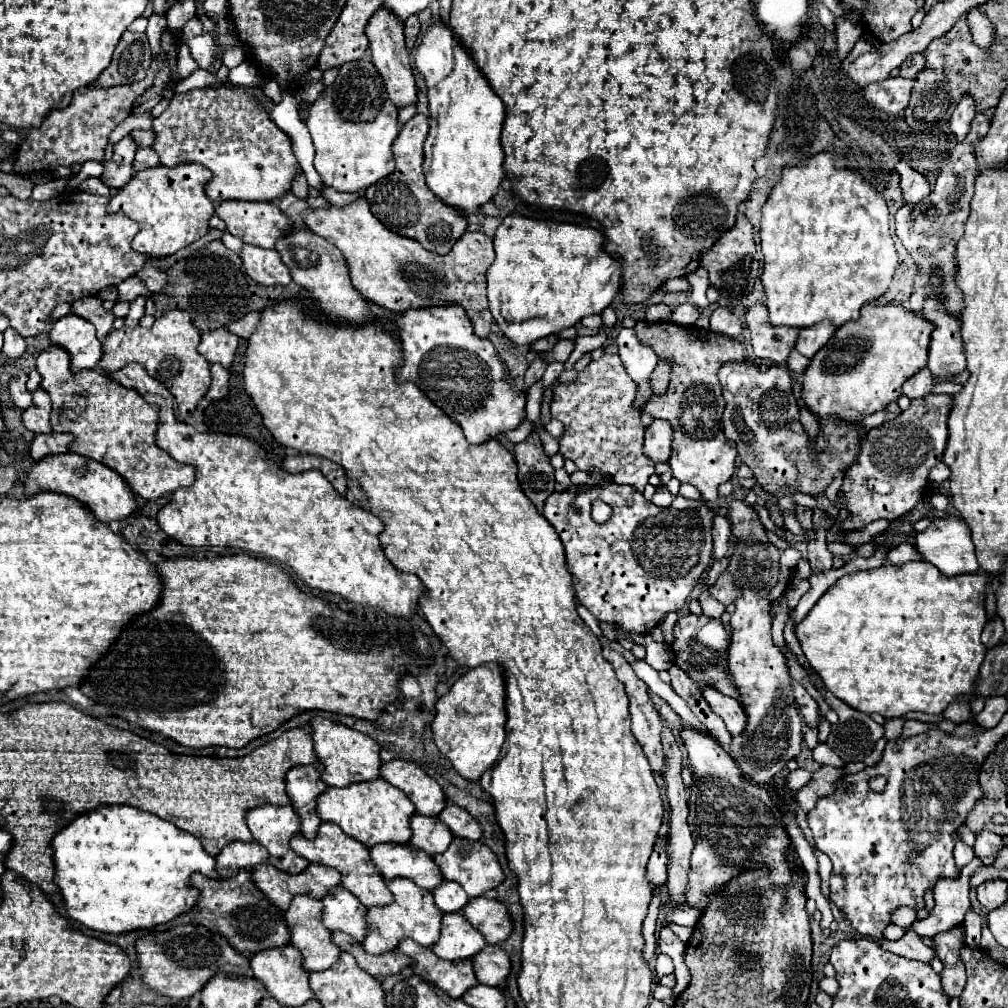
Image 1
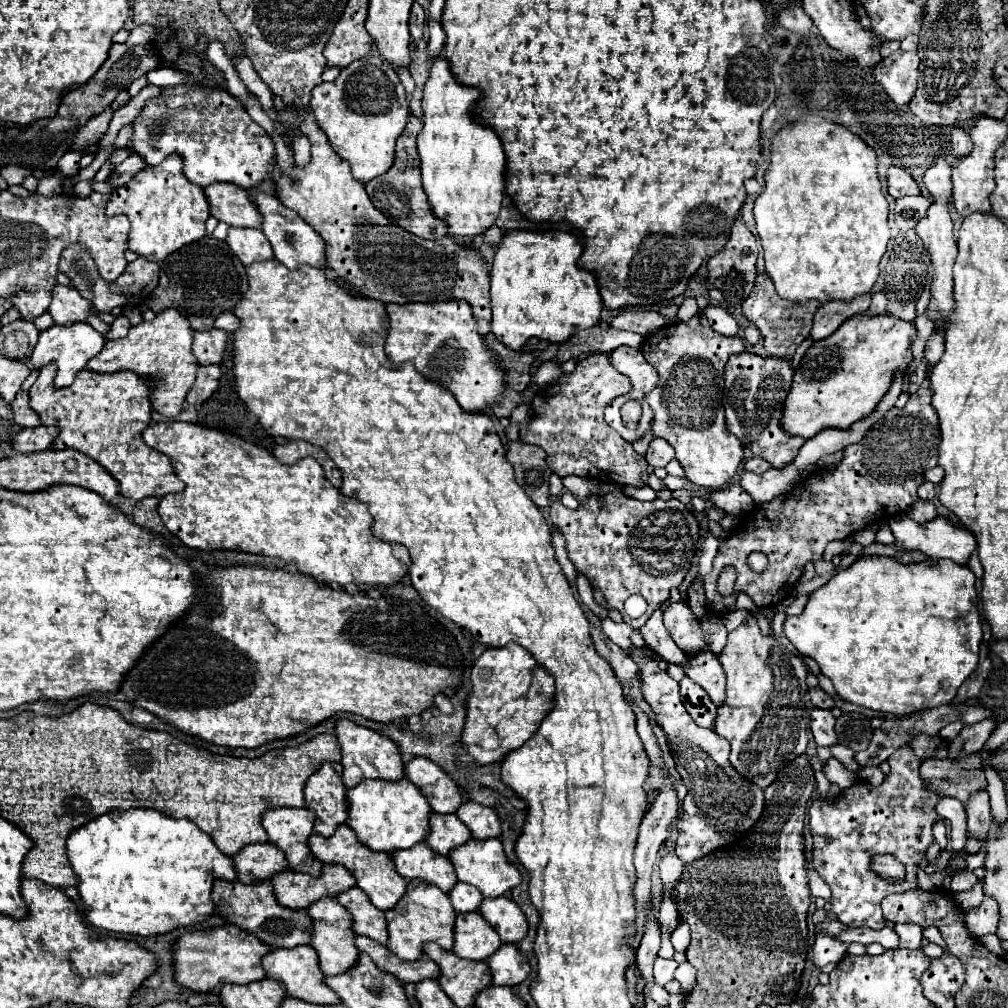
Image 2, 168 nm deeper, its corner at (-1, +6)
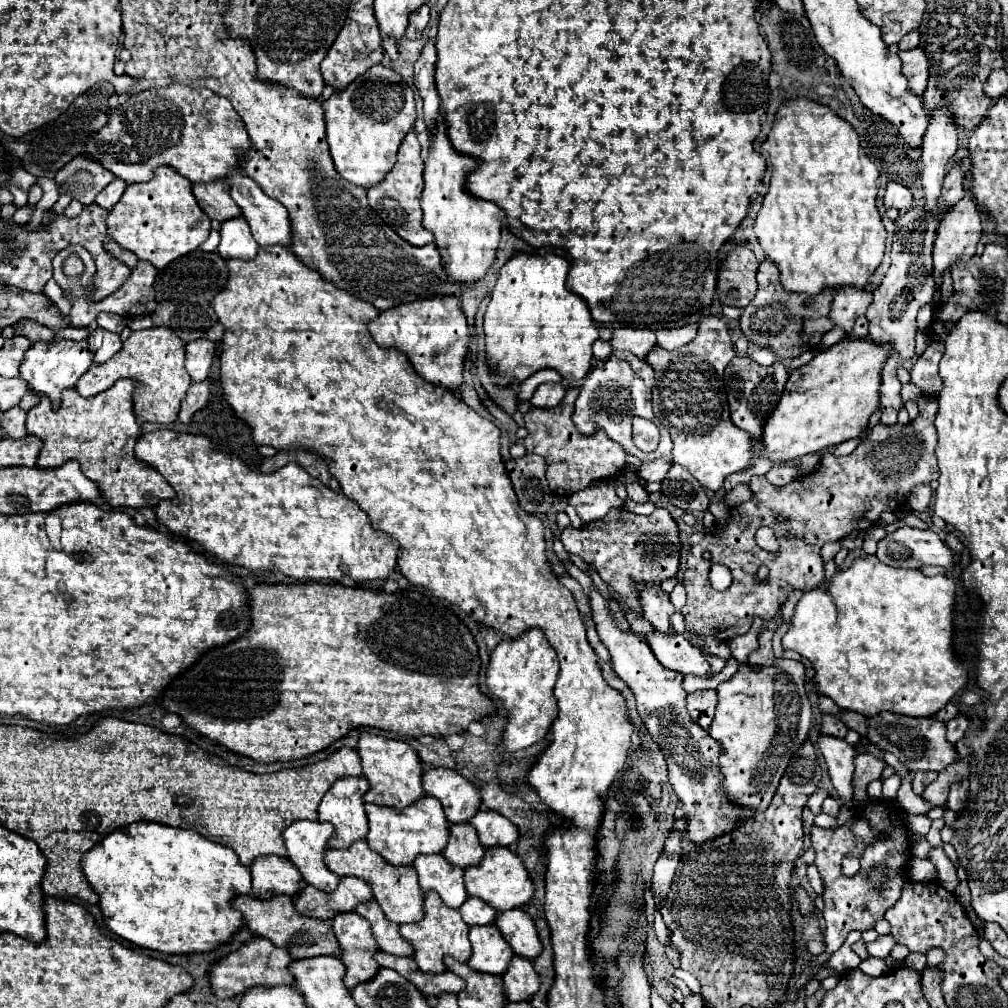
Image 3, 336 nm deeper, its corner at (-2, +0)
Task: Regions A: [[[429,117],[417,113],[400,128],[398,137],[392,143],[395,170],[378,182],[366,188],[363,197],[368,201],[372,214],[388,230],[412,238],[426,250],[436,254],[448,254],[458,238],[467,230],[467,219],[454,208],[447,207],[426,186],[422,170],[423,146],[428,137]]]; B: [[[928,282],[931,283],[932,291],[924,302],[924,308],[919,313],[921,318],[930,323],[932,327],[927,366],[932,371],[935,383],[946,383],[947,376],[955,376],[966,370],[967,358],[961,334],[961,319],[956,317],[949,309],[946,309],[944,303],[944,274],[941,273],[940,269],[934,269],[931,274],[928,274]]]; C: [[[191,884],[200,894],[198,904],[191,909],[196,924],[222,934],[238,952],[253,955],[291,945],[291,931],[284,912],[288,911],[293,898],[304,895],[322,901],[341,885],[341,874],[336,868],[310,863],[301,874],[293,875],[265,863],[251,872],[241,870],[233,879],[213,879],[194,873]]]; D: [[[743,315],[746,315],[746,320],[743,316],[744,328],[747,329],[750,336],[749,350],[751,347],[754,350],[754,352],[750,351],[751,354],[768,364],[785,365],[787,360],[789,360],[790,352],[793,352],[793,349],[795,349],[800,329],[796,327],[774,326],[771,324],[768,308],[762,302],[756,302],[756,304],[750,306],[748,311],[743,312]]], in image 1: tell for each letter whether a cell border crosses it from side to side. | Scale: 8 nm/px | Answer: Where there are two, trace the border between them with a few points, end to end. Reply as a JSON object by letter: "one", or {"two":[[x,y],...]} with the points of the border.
{"A":"one","B":"one","C":{"two":[[251,872],[250,876],[253,883],[283,912]]},"D":"one"}

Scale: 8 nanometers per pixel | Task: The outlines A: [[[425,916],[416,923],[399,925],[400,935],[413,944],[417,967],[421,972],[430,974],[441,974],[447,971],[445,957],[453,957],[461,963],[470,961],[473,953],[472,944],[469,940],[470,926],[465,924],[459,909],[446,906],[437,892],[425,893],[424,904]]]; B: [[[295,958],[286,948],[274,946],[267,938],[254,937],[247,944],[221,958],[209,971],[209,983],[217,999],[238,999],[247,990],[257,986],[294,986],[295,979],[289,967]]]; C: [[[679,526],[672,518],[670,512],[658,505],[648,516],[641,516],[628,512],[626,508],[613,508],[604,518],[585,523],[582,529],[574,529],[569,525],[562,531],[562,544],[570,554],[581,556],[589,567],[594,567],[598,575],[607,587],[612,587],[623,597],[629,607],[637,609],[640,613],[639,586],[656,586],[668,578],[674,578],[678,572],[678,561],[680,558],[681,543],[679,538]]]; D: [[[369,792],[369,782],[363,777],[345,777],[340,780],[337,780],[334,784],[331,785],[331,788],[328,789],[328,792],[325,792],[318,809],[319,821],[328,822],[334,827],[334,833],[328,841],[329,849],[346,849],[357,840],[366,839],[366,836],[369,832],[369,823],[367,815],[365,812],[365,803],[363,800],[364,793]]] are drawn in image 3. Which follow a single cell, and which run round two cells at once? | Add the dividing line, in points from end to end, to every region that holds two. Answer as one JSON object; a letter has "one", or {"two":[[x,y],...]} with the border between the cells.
{"A":"one","B":"one","C":"one","D":"one"}

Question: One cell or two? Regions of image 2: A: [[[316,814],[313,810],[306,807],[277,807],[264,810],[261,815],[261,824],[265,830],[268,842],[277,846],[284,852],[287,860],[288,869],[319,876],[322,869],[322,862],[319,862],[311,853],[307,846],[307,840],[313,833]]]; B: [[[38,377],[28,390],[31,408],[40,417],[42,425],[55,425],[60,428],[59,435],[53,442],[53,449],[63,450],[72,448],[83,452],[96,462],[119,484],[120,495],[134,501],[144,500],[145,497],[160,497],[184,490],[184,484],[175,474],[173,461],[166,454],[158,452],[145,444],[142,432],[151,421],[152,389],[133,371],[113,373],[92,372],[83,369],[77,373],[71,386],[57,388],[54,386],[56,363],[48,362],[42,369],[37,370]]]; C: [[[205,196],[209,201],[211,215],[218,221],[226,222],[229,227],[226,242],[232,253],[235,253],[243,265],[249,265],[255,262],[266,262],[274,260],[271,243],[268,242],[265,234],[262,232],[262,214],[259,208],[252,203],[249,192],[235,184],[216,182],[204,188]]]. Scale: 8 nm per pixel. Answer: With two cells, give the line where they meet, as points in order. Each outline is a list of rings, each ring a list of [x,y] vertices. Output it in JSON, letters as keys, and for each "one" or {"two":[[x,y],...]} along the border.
{"A":"one","B":"one","C":{"two":[[230,227],[254,227],[261,230]]}}

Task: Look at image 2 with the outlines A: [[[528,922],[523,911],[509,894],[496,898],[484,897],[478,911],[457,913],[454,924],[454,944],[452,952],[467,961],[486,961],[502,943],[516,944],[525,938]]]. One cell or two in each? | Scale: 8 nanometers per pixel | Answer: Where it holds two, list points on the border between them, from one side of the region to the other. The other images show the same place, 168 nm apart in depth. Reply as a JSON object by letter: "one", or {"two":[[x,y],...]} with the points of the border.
{"A":{"two":[[478,911],[491,927],[502,942]]}}

